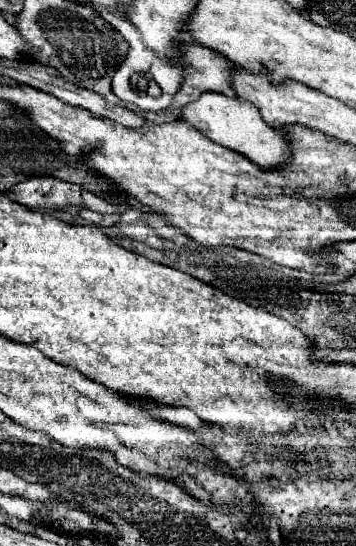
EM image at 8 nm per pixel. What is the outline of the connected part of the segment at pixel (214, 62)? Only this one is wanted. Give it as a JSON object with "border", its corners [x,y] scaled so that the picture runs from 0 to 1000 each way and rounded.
{"border":[[[551,79],[517,82],[517,152],[511,152],[506,167],[494,170],[494,178],[489,178],[483,192],[472,196],[472,203],[455,214],[444,214],[444,225],[506,218],[506,200],[517,192],[528,192],[534,185],[556,181],[579,167],[601,167],[601,170],[624,170],[624,174],[640,174],[640,178],[663,178],[657,163],[646,159],[646,137],[657,130],[657,123],[663,119],[646,108],[624,104],[618,97],[607,97],[596,90],[579,90],[579,86],[551,82]]]}

